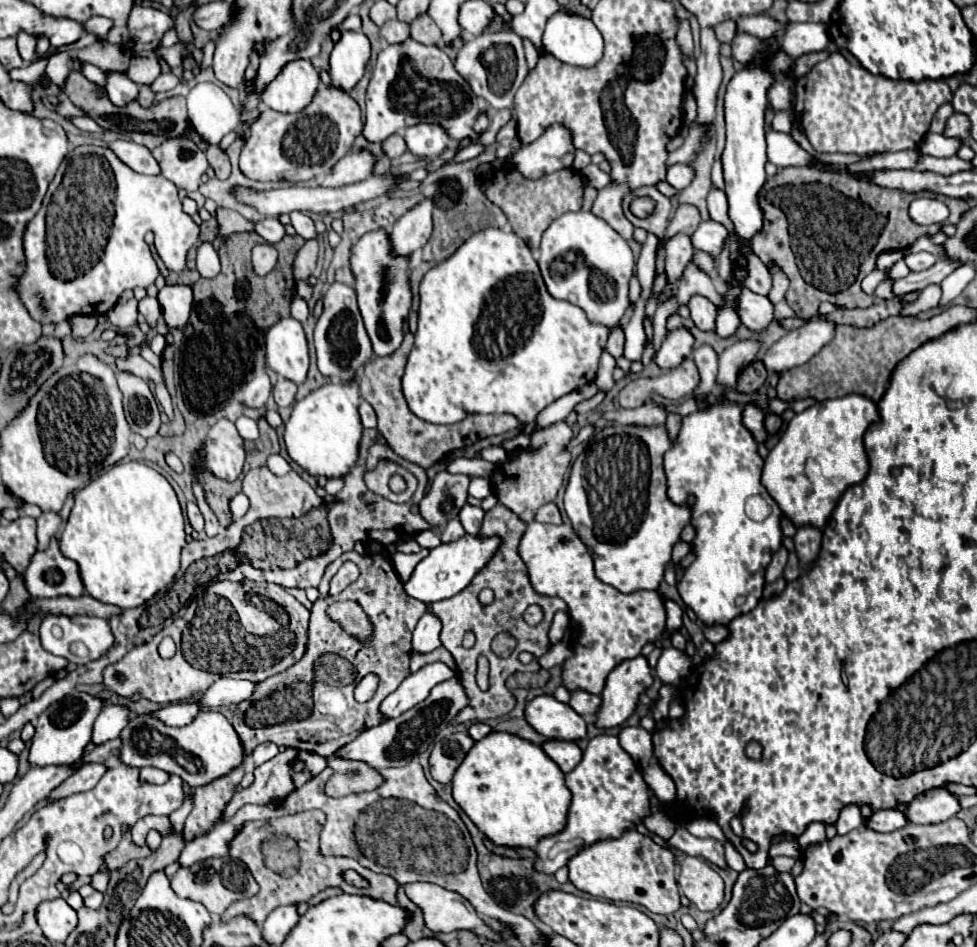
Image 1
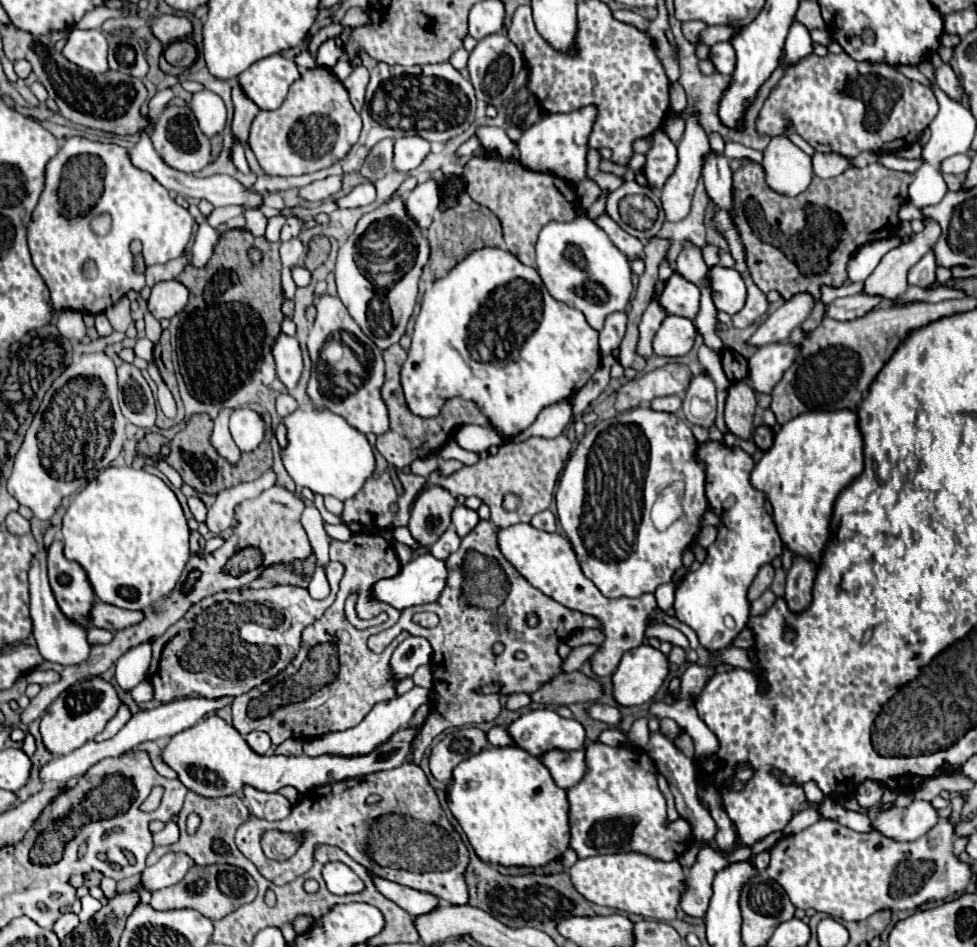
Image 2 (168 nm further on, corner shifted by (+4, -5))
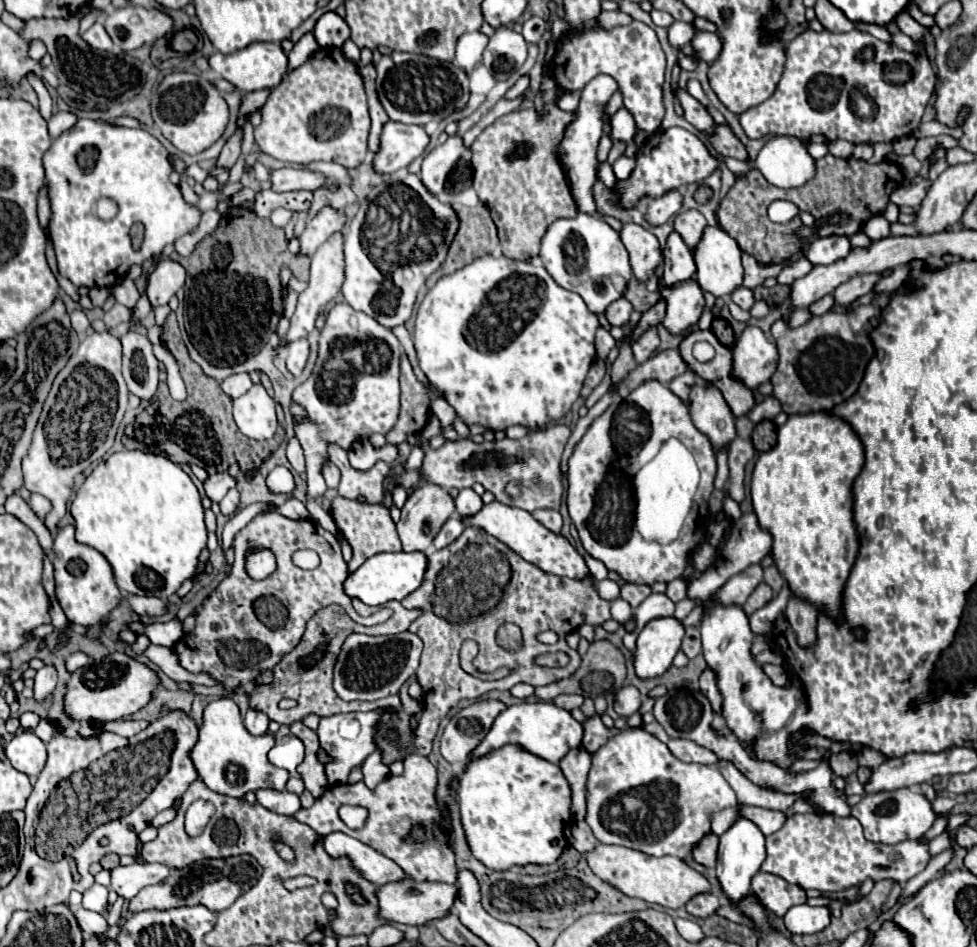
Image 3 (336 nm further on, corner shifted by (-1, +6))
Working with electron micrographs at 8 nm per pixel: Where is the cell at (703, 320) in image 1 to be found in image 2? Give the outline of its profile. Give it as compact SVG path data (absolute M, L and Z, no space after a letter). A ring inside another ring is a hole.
M677 271L671 273L667 279L665 291L659 295L661 309L667 311L667 315L683 315L689 319L695 319L699 311L699 287L695 283L689 283L683 275L677 275Z

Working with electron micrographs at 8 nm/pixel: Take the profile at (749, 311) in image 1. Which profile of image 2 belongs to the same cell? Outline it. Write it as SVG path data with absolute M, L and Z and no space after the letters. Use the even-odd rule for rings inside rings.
M709 267L705 279L709 279L711 285L711 299L717 307L717 311L725 311L729 315L735 315L743 309L747 299L745 281L733 267Z

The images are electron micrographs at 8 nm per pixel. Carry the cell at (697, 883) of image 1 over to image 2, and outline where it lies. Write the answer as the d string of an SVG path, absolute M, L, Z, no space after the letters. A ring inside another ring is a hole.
M703 847L697 855L695 865L687 871L687 891L681 899L681 909L689 917L705 917L711 899L711 883L717 871L733 861L745 861L751 855L747 847L739 847L731 857L721 857L709 847Z

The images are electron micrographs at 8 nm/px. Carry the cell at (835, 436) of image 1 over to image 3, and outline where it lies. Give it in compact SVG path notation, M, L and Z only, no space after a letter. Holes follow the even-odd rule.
M820 410L820 412L808 412L808 414L792 414L788 416L786 424L778 428L778 442L774 444L774 448L770 448L768 452L762 452L756 460L756 466L754 466L754 474L752 474L752 504L754 504L754 512L758 514L758 520L760 520L760 526L764 530L768 530L774 538L774 544L772 544L772 556L774 556L774 562L780 570L780 574L786 578L786 582L790 584L790 590L796 594L796 596L802 596L806 600L810 600L812 604L816 604L818 608L824 608L830 616L834 618L840 618L840 596L842 596L842 588L844 588L844 582L850 574L850 568L856 560L856 554L858 554L858 538L856 538L856 528L854 528L854 520L852 520L852 482L854 478L858 476L858 472L862 470L864 466L864 446L860 442L860 438L856 436L856 432L852 430L852 426L838 418L836 414L832 412L826 412L826 410Z

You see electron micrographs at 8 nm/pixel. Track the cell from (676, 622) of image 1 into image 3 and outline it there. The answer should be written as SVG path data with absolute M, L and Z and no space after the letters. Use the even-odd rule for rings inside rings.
M652 380L632 390L622 406L610 406L590 424L586 436L576 444L568 460L566 478L566 504L584 550L592 558L600 560L610 572L616 572L622 580L652 586L654 582L670 582L678 578L694 548L706 534L708 498L714 490L716 478L716 452L708 436L694 426L686 404L664 384ZM670 436L682 440L682 444L690 448L702 472L698 500L694 500L694 524L690 524L690 528L682 528L678 540L672 544L644 544L644 538L634 530L634 508L638 502L632 478L634 472L638 472L638 464L646 464L646 460L650 460L650 456L654 456Z

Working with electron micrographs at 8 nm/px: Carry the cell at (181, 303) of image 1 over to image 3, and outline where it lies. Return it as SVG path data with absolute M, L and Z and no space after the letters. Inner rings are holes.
M172 260L160 262L148 282L148 298L152 306L168 304L168 300L184 286L184 280L186 272L178 262Z

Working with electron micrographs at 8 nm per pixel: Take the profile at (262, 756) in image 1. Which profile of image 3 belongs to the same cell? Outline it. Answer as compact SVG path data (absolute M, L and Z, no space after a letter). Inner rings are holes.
M248 710L248 714L244 716L244 726L250 734L256 734L256 736L268 734L268 724L270 724L270 718L264 712Z

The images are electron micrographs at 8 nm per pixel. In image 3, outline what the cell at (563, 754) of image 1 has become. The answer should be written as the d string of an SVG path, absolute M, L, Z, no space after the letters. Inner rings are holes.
M574 748L570 750L560 762L560 770L564 772L570 788L572 788L572 814L576 820L584 818L586 812L586 800L584 800L584 790L586 790L586 776L590 770L590 752L584 748Z

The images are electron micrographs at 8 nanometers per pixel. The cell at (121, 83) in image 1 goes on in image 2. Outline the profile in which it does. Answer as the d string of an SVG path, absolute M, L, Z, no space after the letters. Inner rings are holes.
M69 31L69 41L63 49L63 55L75 65L93 71L105 73L107 65L107 37L101 31Z

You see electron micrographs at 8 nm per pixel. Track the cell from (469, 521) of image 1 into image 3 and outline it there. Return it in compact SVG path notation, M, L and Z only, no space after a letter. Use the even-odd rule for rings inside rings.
M466 488L466 490L460 490L460 494L456 496L456 512L462 516L462 518L470 518L474 514L478 514L484 506L482 498L472 490L472 488Z

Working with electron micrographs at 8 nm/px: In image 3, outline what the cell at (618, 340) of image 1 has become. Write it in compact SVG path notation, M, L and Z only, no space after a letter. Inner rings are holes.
M626 298L616 300L616 302L610 304L610 308L606 310L606 318L608 318L608 322L610 322L612 326L624 326L624 324L628 322L630 314L632 314L632 304L630 304Z

